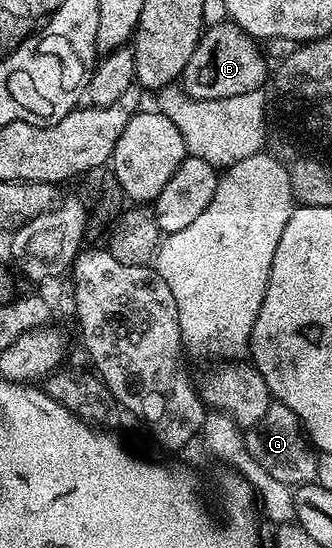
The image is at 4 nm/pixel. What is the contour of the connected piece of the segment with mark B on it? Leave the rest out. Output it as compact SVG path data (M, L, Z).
M222 21L215 23L202 32L197 41L189 63L185 65L181 76L181 90L190 99L224 99L237 97L241 93L258 91L269 79L267 59L259 52L260 44L236 23Z

